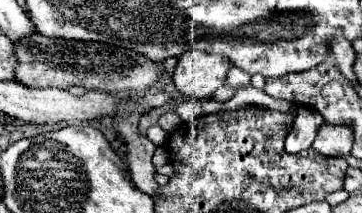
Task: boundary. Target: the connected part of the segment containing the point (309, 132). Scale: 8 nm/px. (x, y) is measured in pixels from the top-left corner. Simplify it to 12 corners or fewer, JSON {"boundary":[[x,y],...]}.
{"boundary":[[298,107],[286,153],[310,149],[322,117],[314,109]]}

